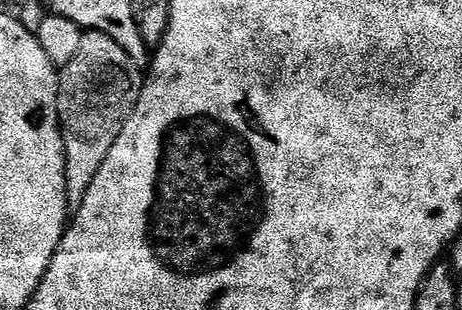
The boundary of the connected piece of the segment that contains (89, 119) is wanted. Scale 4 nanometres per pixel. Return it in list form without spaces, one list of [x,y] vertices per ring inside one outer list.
[[[84,31],[78,53],[59,72],[60,88],[58,89],[58,117],[60,132],[66,153],[66,193],[68,206],[75,209],[86,197],[106,153],[114,149],[118,133],[126,125],[132,110],[138,105],[140,91],[144,87],[145,76],[141,68],[126,57],[126,49],[118,45],[106,33]]]

